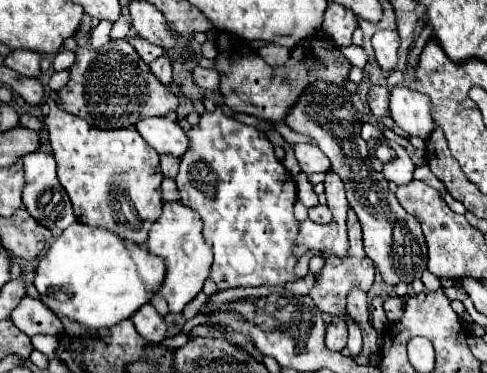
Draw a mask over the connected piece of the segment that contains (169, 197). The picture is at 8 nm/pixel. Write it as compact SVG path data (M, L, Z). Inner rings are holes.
M163 179L163 201L177 201L179 199L179 191L177 191L177 185L173 179Z

